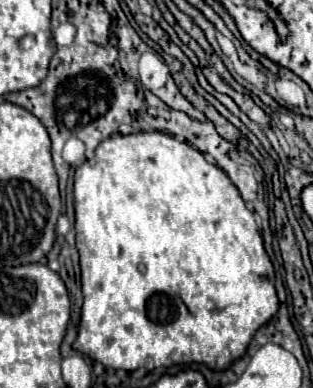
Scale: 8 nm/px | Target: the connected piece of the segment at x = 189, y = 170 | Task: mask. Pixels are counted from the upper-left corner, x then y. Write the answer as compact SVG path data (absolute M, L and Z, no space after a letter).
M141 131L131 135L115 135L103 141L95 149L95 157L85 161L75 171L75 229L77 229L77 249L81 261L81 285L83 285L83 309L81 309L81 329L73 343L75 351L89 355L93 361L103 363L105 367L133 371L139 367L157 369L169 365L185 365L185 363L205 363L211 369L227 369L235 359L239 359L255 331L265 325L279 307L279 299L275 293L275 273L271 259L263 247L263 237L255 223L253 213L245 207L239 191L231 183L225 171L217 165L205 161L203 153L189 147L187 143L179 143L177 139L159 133L159 131Z

